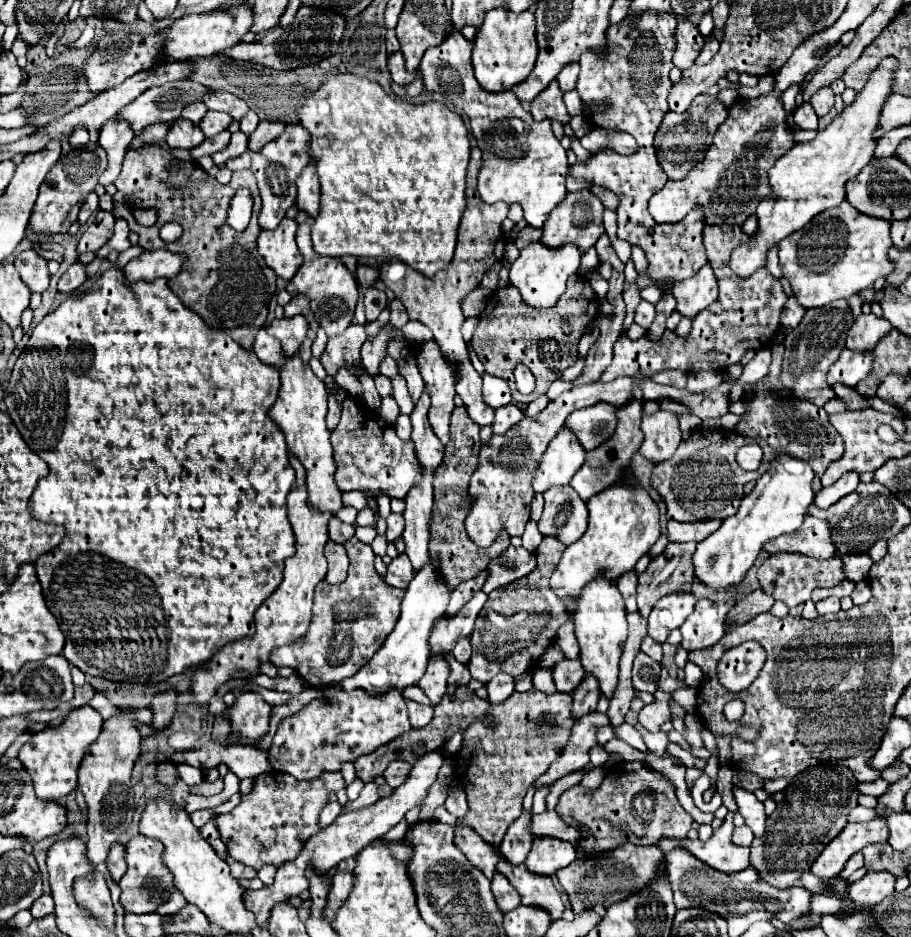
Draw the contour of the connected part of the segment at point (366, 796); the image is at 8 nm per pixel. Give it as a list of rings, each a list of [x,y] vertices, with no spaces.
[[[365,784],[365,788],[361,790],[359,798],[353,800],[353,802],[347,802],[343,806],[343,812],[353,812],[353,810],[359,810],[359,808],[365,808],[373,802],[377,802],[379,796],[377,796],[377,784]]]

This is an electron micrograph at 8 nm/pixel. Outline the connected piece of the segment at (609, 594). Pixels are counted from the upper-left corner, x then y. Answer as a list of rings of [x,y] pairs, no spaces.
[[[595,578],[585,590],[581,590],[581,598],[577,600],[577,614],[573,616],[575,636],[581,646],[581,664],[585,672],[591,672],[599,680],[599,688],[605,696],[613,696],[617,686],[617,664],[621,656],[621,646],[627,638],[627,612],[625,600],[617,590],[615,582],[605,582],[605,578]]]

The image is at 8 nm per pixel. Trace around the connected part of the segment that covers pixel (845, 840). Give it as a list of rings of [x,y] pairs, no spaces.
[[[883,818],[847,824],[845,830],[841,830],[841,834],[833,842],[829,842],[829,846],[813,862],[811,872],[823,880],[837,876],[855,852],[863,850],[871,842],[887,842],[887,834],[889,832]]]

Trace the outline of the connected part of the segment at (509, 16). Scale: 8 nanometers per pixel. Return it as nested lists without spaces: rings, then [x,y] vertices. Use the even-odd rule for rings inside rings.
[[[503,8],[489,10],[483,26],[477,30],[477,36],[473,40],[473,68],[481,88],[489,90],[491,94],[511,90],[531,74],[535,60],[537,60],[537,40],[535,40],[533,12],[527,10],[521,14],[513,14]]]

